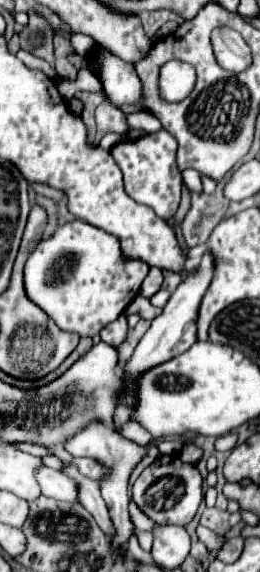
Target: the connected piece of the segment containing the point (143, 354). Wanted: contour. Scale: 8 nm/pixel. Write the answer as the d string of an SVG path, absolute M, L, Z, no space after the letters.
M205 253L205 257L201 259L201 265L187 275L187 279L183 283L179 283L179 287L175 289L175 293L171 295L171 299L167 301L163 313L153 319L149 331L141 337L139 345L135 347L131 359L123 365L123 391L117 397L117 407L113 413L113 423L115 423L115 431L119 435L123 435L125 439L137 443L137 445L145 445L151 441L151 435L145 427L141 427L137 421L133 421L133 411L137 405L137 381L139 377L147 371L153 369L181 353L185 353L195 341L195 321L197 321L197 311L199 311L199 301L203 297L203 293L207 291L209 283L213 277L213 257L209 253Z

